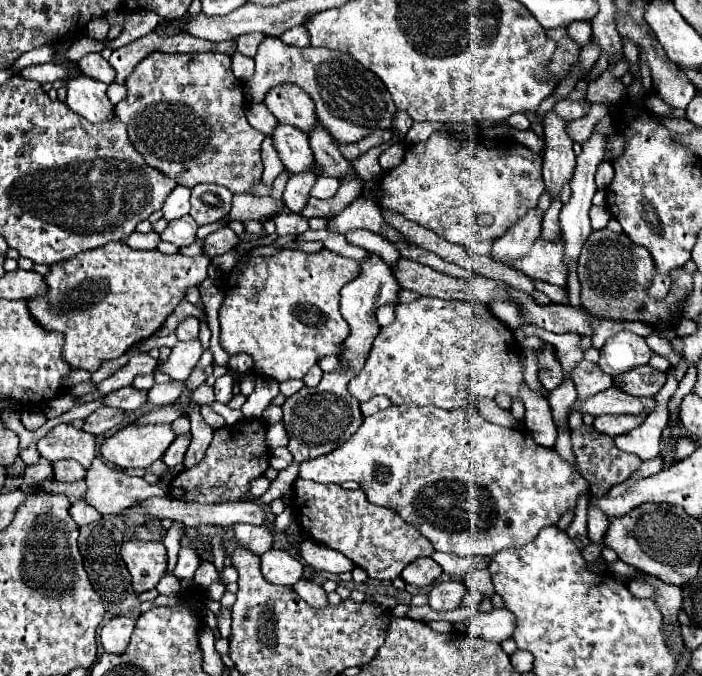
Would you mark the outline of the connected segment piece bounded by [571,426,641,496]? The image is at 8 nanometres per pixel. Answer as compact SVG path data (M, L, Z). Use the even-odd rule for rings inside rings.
M581 426L575 432L571 432L571 442L573 442L573 454L577 458L575 466L577 466L579 474L589 482L591 496L605 496L609 492L609 488L625 482L629 478L629 474L633 474L637 470L637 466L641 466L641 460L637 456L619 450L611 436L599 434L593 426Z

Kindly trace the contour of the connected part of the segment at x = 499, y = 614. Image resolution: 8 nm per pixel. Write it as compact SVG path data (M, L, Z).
M493 608L491 612L483 614L477 612L471 616L469 634L475 638L483 638L489 642L503 642L511 638L515 630L515 616L507 608Z

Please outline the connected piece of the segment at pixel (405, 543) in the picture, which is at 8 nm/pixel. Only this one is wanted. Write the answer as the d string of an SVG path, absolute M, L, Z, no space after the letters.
M297 478L293 484L291 508L297 512L299 528L311 540L341 552L375 580L393 580L413 560L433 554L431 544L423 540L413 526L401 520L397 512L369 504L369 500L365 500L365 492L359 490L343 490L335 484L329 486Z

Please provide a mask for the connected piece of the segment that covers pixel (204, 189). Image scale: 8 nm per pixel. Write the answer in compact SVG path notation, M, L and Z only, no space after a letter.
M197 184L191 192L191 216L203 226L225 218L231 210L231 192L217 184Z

